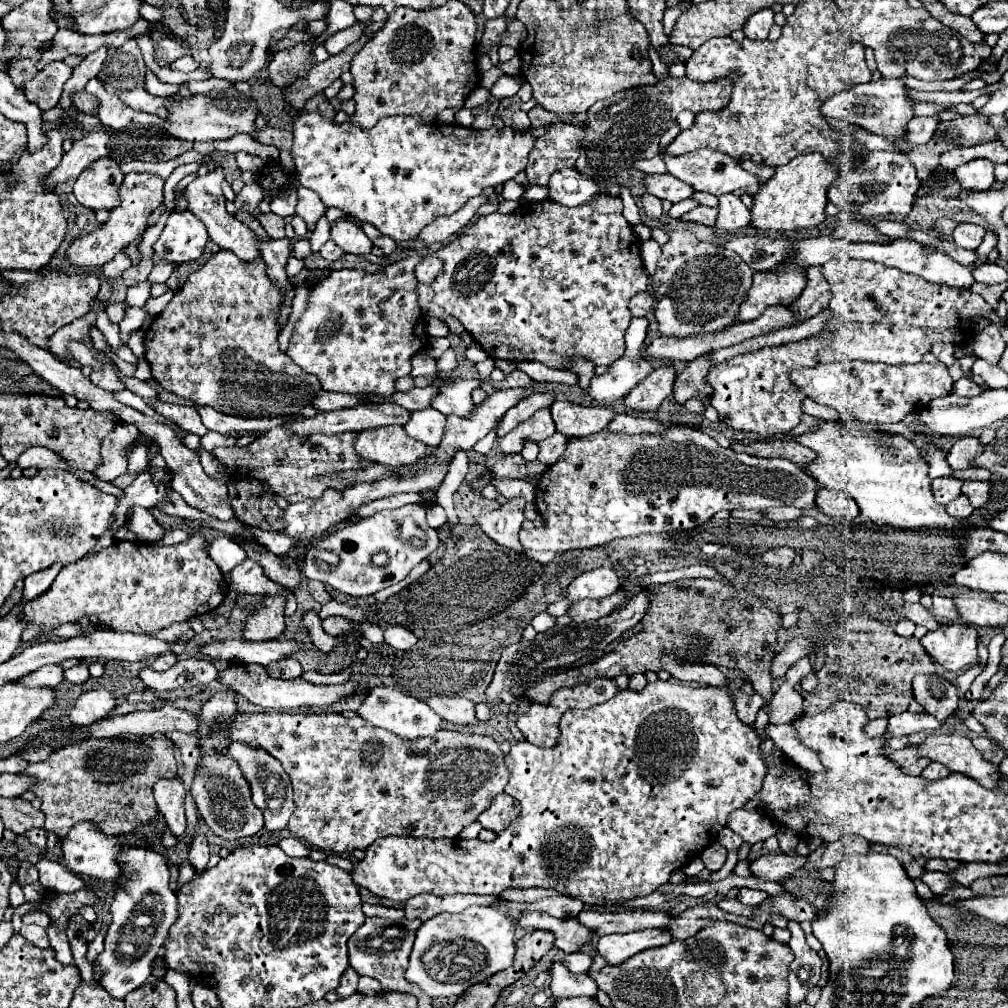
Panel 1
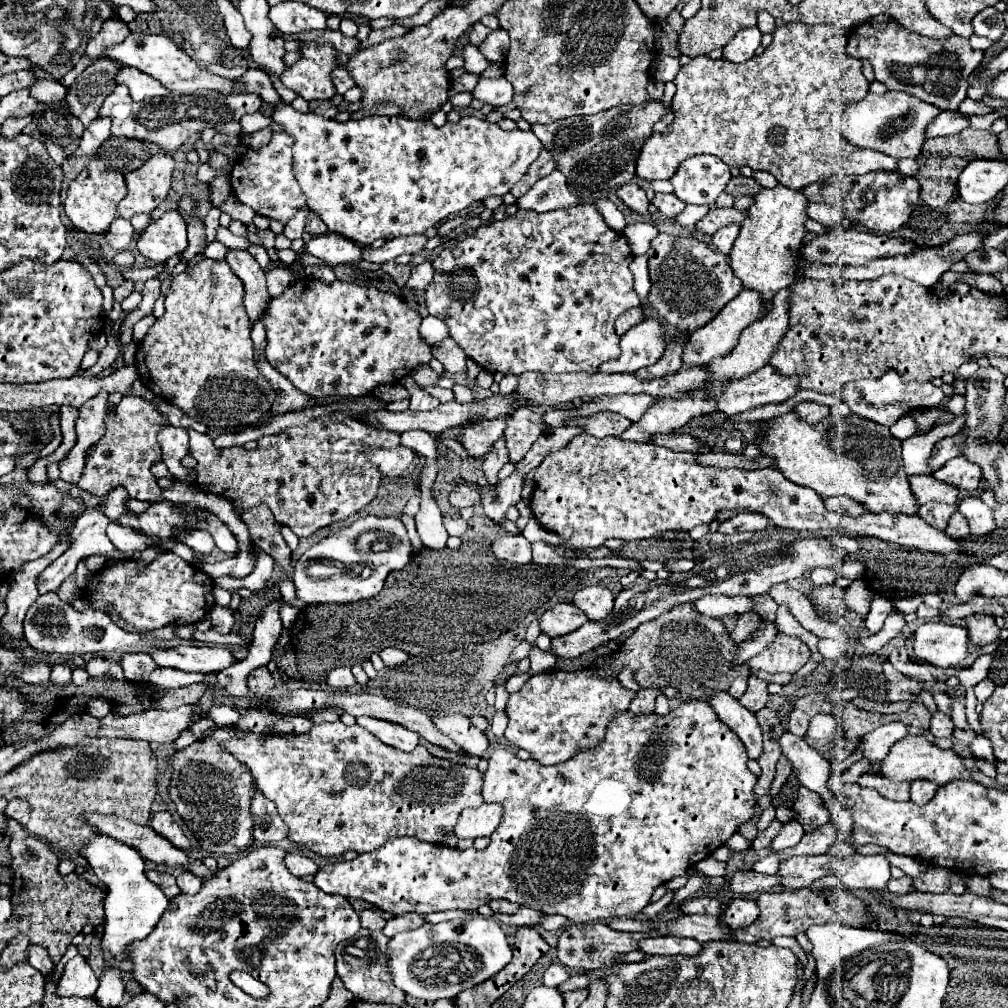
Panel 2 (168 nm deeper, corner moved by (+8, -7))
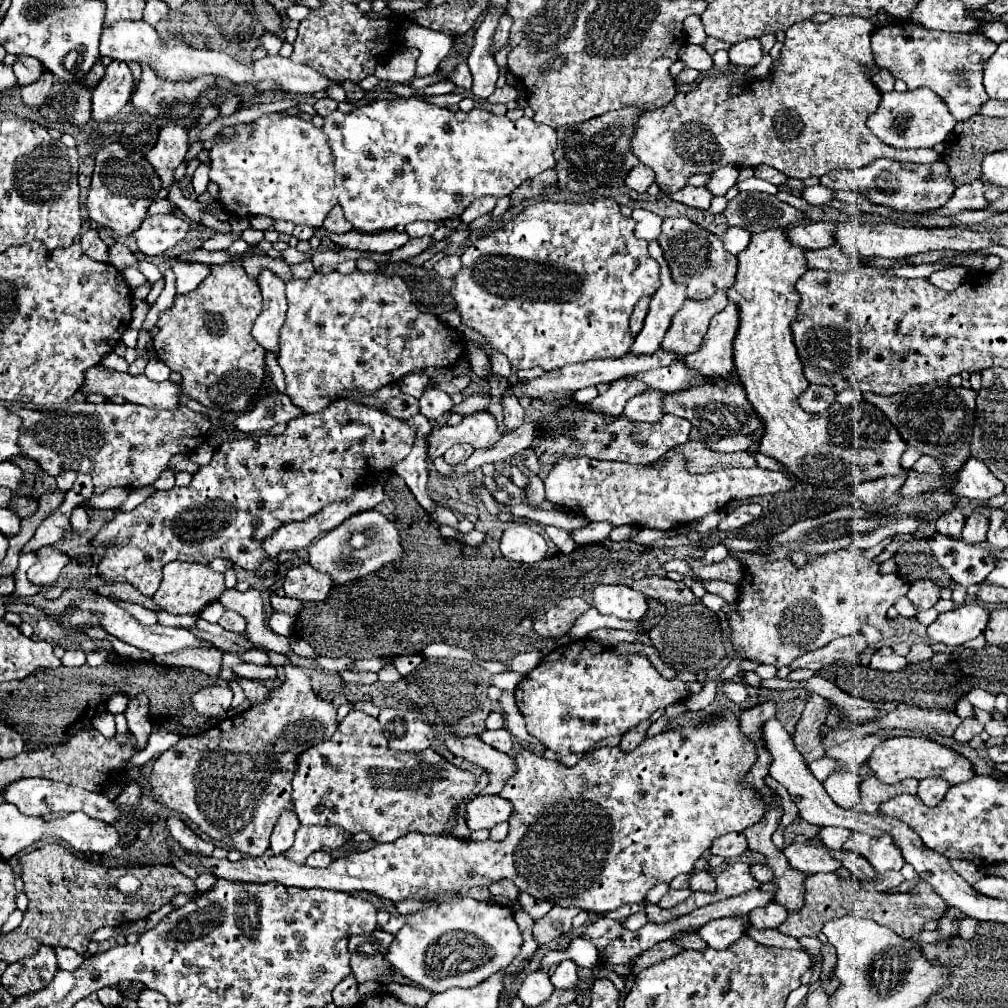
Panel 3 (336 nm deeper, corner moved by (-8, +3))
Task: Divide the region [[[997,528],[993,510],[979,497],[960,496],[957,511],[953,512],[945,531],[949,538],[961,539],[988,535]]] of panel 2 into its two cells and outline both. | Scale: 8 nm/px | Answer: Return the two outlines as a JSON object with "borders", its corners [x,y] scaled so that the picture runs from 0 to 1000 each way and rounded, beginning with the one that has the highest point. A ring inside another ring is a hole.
{"borders":[[[[952,492],[949,507],[957,512],[965,532],[980,531],[990,524],[987,520],[985,506],[976,500],[971,493]]],[[[951,507],[945,508],[938,527],[940,533],[945,535],[961,534],[963,531],[960,518]]]]}

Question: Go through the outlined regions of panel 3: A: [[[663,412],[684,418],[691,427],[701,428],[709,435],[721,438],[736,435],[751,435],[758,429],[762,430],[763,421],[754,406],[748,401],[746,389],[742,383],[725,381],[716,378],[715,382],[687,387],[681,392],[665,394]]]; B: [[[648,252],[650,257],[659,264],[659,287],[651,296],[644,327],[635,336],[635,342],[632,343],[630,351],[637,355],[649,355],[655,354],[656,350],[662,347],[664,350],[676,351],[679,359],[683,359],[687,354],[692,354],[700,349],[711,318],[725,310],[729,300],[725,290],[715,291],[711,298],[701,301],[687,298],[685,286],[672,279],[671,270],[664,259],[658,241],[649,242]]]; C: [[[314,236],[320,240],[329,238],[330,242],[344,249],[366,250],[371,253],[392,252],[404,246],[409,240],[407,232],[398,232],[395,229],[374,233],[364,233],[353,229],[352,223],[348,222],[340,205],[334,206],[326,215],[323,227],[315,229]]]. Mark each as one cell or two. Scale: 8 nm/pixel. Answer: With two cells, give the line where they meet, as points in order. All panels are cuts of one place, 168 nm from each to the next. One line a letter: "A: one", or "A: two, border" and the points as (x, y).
A: one
B: two, border (686, 297), (681, 306), (671, 316), (669, 325), (661, 340), (661, 346)
C: two, border (323, 227), (336, 233), (345, 233), (352, 229)

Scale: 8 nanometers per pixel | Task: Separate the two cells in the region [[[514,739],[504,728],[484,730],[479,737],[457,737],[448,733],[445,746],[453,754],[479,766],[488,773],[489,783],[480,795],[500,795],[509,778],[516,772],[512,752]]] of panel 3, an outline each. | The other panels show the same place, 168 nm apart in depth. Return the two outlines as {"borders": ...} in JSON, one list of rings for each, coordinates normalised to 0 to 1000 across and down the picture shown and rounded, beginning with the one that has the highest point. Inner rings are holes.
{"borders":[[[[500,722],[497,724],[480,724],[475,728],[476,734],[496,747],[507,748],[510,740],[509,730]]],[[[444,727],[441,740],[452,750],[473,758],[479,766],[484,767],[486,778],[475,787],[476,789],[496,789],[502,775],[512,766],[509,748],[496,747],[478,736],[476,731],[453,731]]]]}

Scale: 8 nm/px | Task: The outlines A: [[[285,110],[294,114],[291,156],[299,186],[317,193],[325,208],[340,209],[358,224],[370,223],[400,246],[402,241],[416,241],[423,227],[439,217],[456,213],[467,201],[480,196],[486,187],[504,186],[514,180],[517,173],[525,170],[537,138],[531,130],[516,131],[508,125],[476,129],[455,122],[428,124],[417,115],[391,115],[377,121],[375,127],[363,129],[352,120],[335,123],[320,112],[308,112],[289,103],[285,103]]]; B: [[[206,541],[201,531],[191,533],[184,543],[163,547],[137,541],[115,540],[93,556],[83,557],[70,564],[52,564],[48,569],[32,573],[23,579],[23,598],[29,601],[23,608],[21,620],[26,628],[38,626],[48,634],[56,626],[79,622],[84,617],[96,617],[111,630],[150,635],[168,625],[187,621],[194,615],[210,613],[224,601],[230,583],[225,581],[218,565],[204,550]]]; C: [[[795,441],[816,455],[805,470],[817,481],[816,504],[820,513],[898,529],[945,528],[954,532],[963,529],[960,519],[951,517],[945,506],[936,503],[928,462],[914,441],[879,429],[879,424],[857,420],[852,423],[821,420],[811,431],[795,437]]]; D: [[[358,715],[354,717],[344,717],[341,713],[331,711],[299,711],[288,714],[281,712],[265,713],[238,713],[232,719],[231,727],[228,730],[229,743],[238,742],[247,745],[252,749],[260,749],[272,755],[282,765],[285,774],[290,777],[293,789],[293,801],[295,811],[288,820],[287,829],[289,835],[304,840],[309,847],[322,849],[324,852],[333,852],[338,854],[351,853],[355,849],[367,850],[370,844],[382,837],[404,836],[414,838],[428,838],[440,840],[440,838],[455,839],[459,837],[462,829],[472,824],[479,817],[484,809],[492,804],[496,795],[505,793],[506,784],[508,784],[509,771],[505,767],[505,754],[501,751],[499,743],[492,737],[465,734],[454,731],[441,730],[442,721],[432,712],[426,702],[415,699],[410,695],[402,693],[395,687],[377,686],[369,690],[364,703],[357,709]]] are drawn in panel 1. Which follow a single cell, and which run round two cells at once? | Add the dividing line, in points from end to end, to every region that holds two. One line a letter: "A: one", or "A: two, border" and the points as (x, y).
A: one
B: two, border (65, 564), (57, 573), (51, 585), (43, 593), (29, 600)
C: two, border (819, 487), (847, 492), (859, 508), (857, 520)
D: two, border (357, 715), (375, 726), (390, 730), (404, 738), (412, 739), (429, 736), (440, 730)

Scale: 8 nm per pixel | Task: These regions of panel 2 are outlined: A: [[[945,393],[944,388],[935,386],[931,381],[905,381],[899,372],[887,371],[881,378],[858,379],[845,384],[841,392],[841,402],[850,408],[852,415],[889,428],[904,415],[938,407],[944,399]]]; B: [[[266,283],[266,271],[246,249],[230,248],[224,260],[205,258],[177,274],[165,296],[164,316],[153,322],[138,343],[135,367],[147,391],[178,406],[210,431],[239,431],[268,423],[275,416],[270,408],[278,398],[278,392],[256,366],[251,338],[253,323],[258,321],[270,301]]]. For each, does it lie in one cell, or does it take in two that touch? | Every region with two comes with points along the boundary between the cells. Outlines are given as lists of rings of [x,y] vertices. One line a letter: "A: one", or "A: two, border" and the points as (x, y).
A: one
B: two, border (225, 258), (229, 268), (243, 285), (244, 295), (242, 302), (247, 316), (252, 323)

